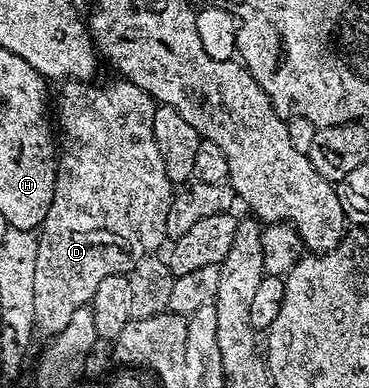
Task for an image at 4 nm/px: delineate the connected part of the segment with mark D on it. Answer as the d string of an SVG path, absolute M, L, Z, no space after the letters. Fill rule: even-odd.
M65 80L60 83L61 91L57 94L57 114L55 110L55 130L59 137L56 139L55 145L57 148L57 175L55 176L55 192L51 196L51 208L47 208L47 216L41 222L39 233L37 234L37 255L35 256L35 320L33 325L38 335L45 334L44 336L52 336L59 333L67 326L68 321L75 312L83 307L92 303L95 296L95 288L99 288L99 280L103 280L106 276L112 274L128 275L132 270L134 264L139 260L143 260L146 254L152 254L160 251L160 246L167 242L167 212L171 208L171 200L175 193L175 183L167 176L167 172L163 168L163 156L159 156L159 144L155 144L153 137L155 136L155 112L157 111L158 103L153 101L153 97L147 92L143 92L143 88L139 88L133 82L126 82L124 80L116 80L110 86L96 86L96 81L93 80Z

